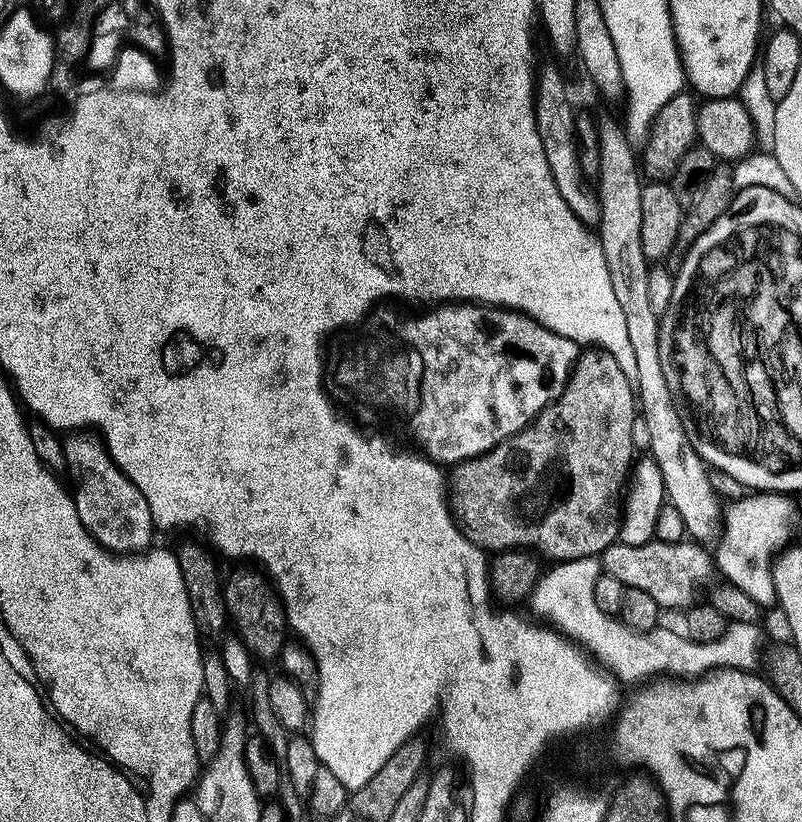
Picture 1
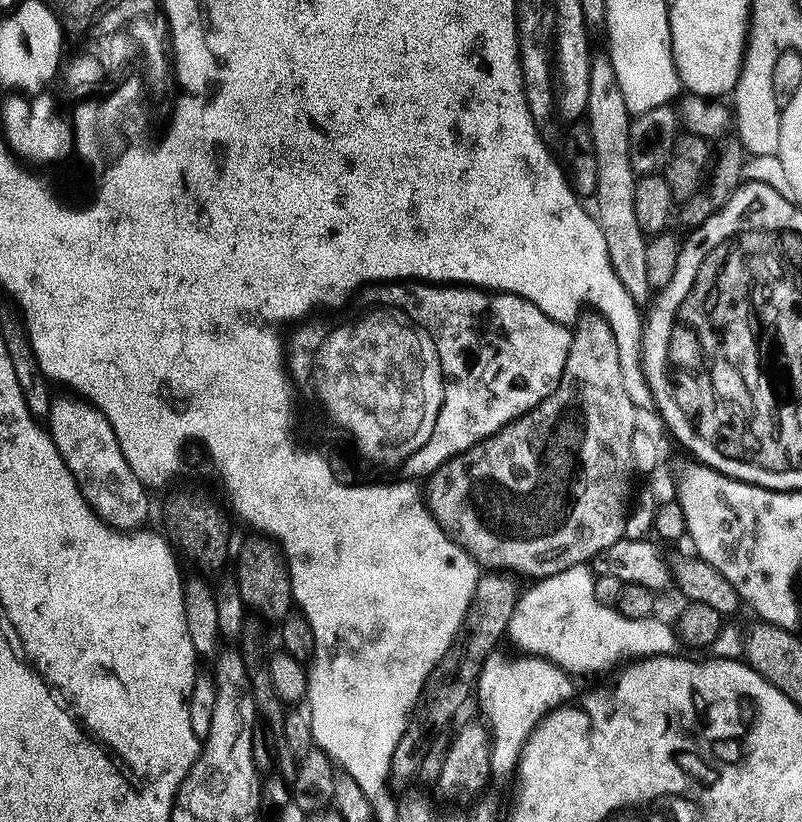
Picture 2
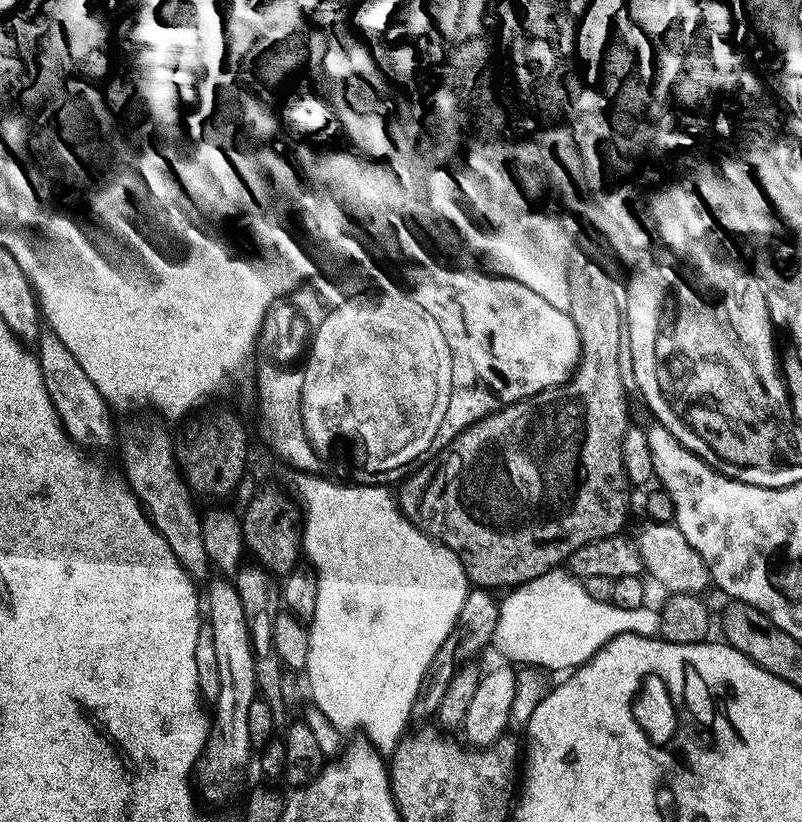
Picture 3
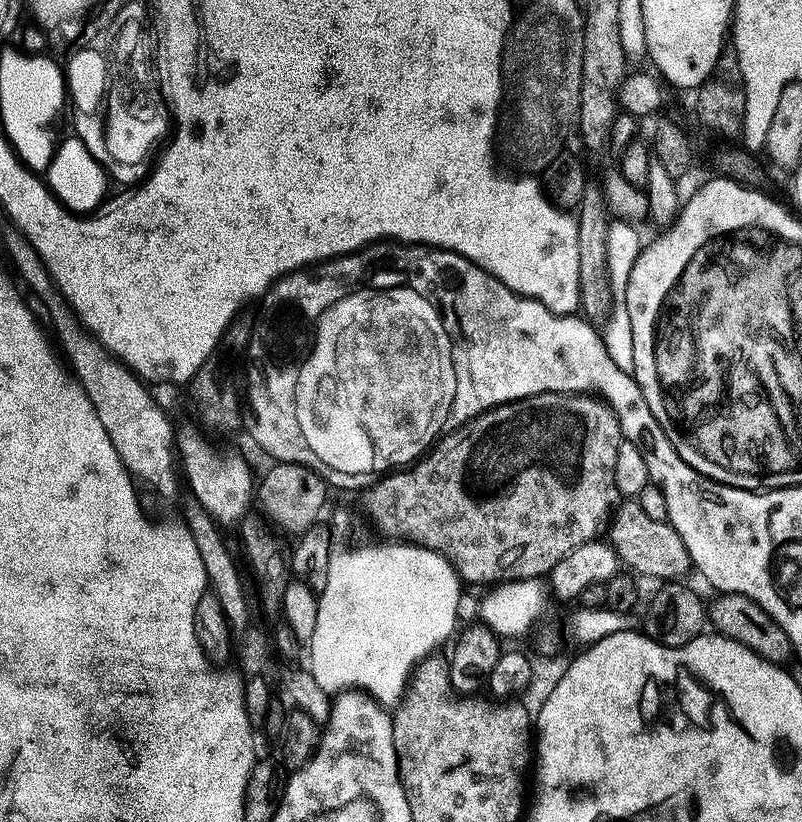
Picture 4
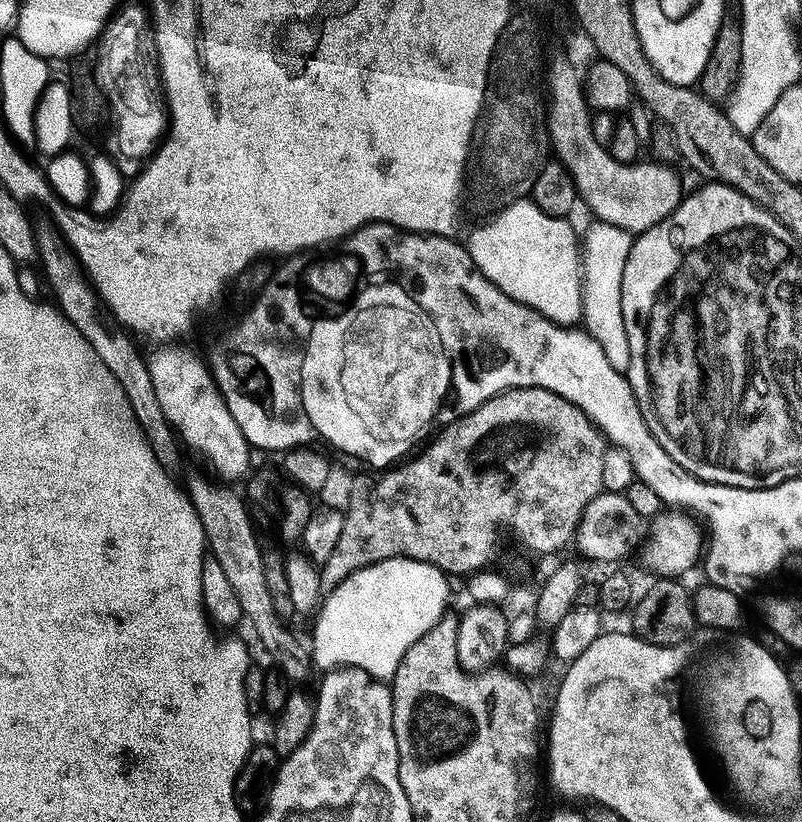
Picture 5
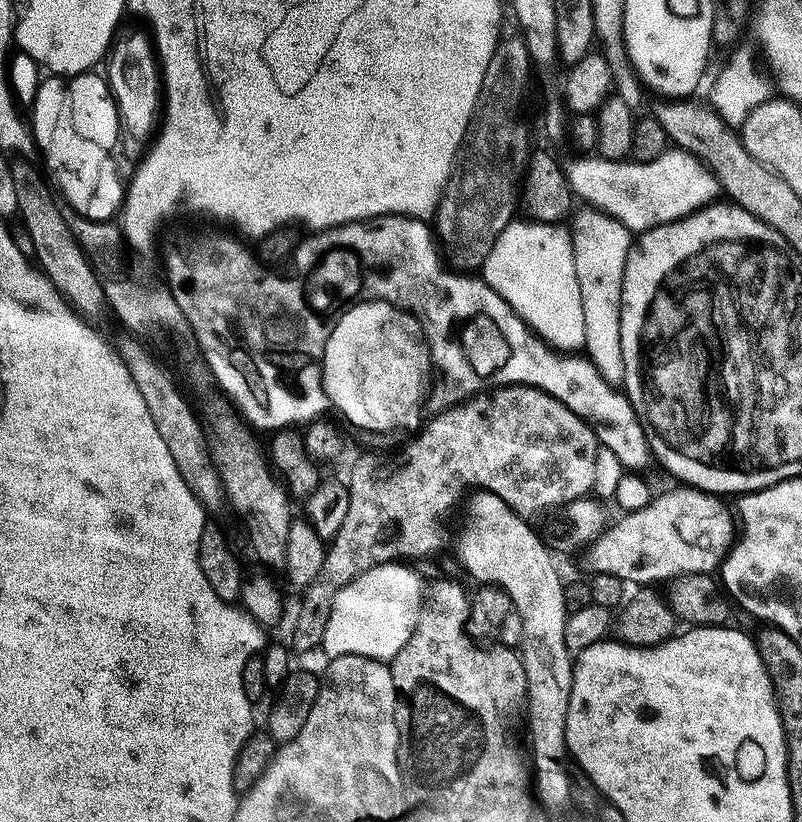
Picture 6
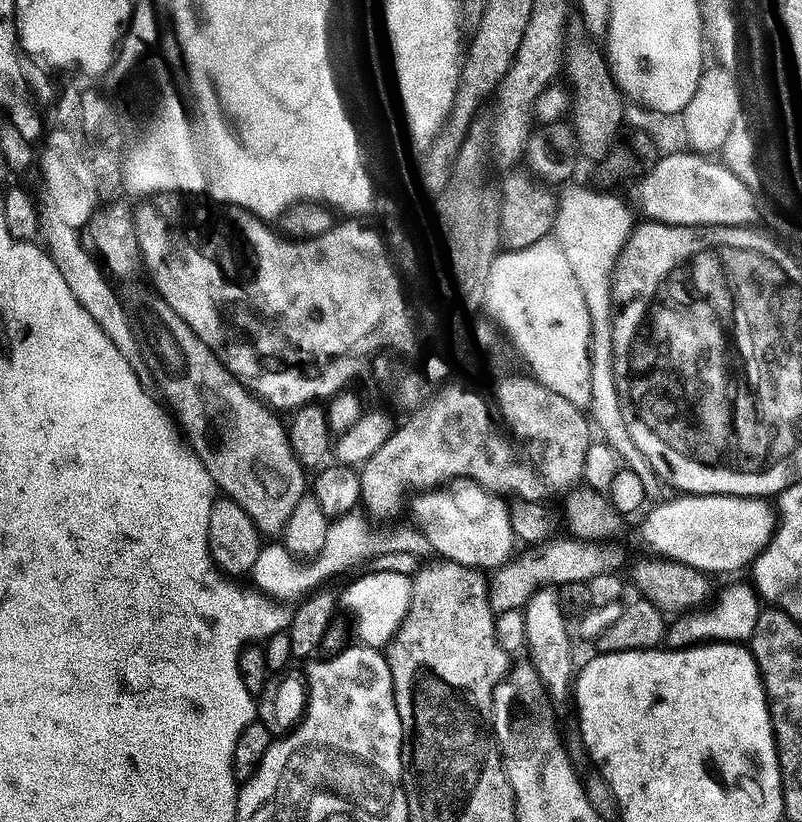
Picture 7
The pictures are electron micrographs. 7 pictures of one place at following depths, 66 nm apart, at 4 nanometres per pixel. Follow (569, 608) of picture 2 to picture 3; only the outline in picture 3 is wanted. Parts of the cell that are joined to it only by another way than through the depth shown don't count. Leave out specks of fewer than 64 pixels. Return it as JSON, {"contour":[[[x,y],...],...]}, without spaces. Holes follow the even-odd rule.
{"contour":[[[557,570],[546,573],[529,584],[521,584],[519,588],[509,591],[503,597],[498,618],[498,630],[494,641],[495,651],[505,656],[505,661],[513,665],[529,664],[529,669],[549,668],[552,672],[571,673],[573,670],[588,664],[605,646],[619,636],[660,636],[660,612],[645,606],[638,610],[618,610],[612,603],[598,602],[590,598],[587,587],[573,578],[567,571]]]}

